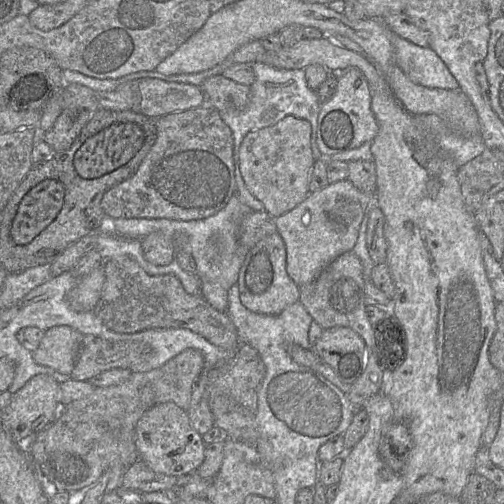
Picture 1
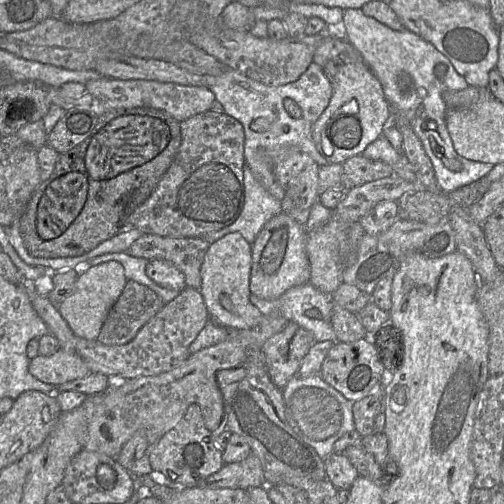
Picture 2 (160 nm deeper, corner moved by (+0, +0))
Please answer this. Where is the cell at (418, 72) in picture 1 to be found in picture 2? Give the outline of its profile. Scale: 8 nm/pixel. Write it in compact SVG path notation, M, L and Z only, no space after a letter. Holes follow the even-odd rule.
M362 9L344 10L340 34L378 78L385 99L390 105L388 125L396 125L397 117L405 118L410 123L431 161L441 191L453 192L480 180L491 171L494 165L468 160L460 156L453 147L446 127L447 106L443 101L442 93L446 90L460 91L470 86L433 44L407 29L393 30L376 19L366 16ZM438 64L447 66L447 72L441 79L434 73ZM402 74L407 74L411 78L411 85L405 91L399 86L399 78Z

